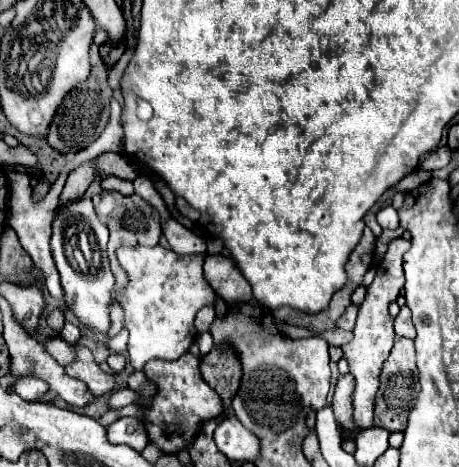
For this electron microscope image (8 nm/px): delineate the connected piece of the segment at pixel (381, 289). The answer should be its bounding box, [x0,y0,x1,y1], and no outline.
[343,238,409,430]

